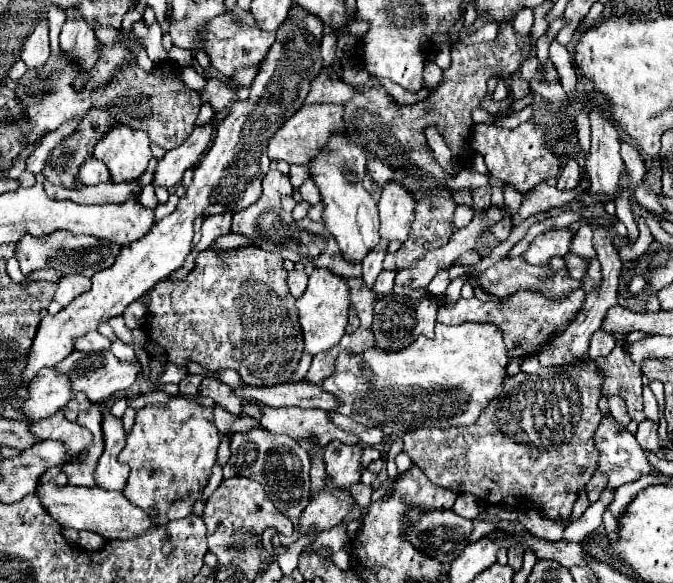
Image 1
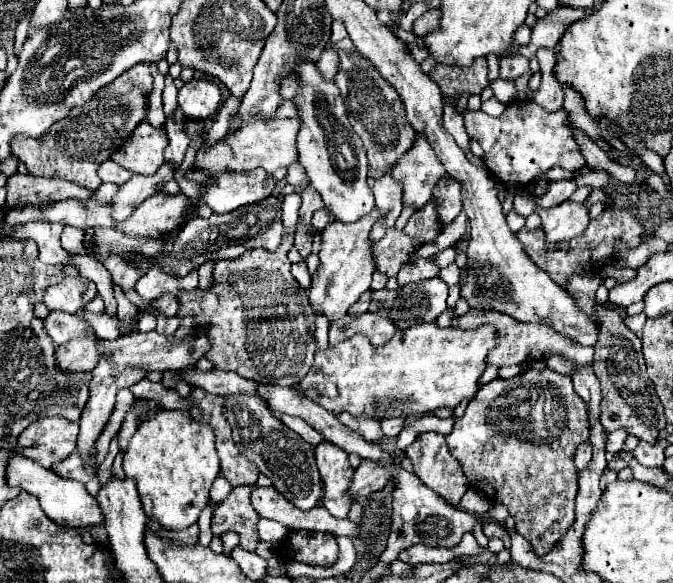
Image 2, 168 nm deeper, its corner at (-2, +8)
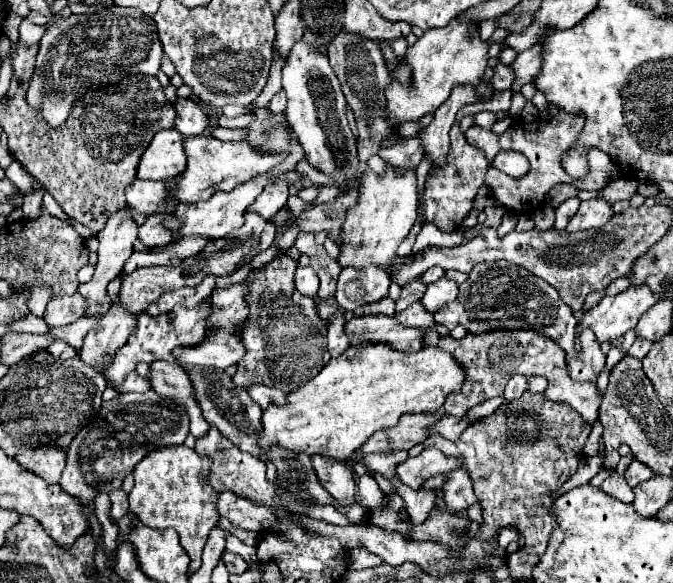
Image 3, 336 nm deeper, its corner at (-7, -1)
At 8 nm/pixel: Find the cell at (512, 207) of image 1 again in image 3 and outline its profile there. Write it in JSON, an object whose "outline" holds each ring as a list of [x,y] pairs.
{"outline":[[[569,198],[569,200],[565,200],[565,202],[555,210],[555,216],[557,216],[557,220],[555,220],[555,230],[565,230],[567,222],[575,216],[579,204],[581,204],[581,202],[579,202],[577,198]]]}

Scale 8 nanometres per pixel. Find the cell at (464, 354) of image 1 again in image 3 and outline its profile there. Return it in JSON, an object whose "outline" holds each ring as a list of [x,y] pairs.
{"outline":[[[387,344],[351,346],[311,382],[287,392],[287,404],[269,404],[263,410],[259,448],[269,454],[271,446],[279,446],[345,462],[371,434],[395,426],[403,414],[435,414],[447,394],[459,390],[463,378],[465,372],[457,360],[437,346],[423,346],[419,352],[399,352]]]}

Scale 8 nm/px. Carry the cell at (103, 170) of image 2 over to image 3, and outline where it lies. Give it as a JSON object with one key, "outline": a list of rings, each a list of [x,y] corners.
{"outline":[[[135,180],[127,188],[127,206],[151,216],[151,214],[169,214],[171,220],[163,220],[167,230],[173,234],[179,232],[179,220],[175,218],[175,210],[167,210],[167,194],[163,182],[151,182],[151,180]]]}

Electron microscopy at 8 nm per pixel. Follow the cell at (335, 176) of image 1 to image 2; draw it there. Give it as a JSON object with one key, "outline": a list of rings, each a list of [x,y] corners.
{"outline":[[[304,61],[298,65],[298,75],[302,79],[302,91],[294,97],[298,105],[298,117],[302,121],[298,133],[298,153],[300,165],[306,169],[310,185],[322,195],[326,211],[342,223],[356,223],[364,215],[374,211],[374,193],[366,183],[368,177],[368,157],[360,137],[354,133],[346,117],[346,107],[342,103],[340,91],[334,81],[322,79],[316,65]]]}

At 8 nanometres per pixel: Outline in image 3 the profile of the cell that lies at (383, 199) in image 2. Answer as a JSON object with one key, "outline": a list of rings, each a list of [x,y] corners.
{"outline":[[[413,136],[397,146],[391,146],[387,150],[377,152],[383,160],[389,160],[395,168],[405,170],[405,168],[415,168],[423,160],[423,146],[419,146],[419,136]]]}

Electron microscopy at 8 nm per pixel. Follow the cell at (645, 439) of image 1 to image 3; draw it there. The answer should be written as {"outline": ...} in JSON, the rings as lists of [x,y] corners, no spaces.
{"outline":[[[633,460],[631,462],[631,466],[627,468],[627,472],[625,472],[625,480],[627,480],[627,484],[631,486],[631,488],[635,488],[635,486],[639,486],[639,482],[645,482],[645,480],[649,480],[653,476],[653,472],[651,470],[647,470],[647,466],[643,466],[641,462],[637,462],[637,460]]]}

